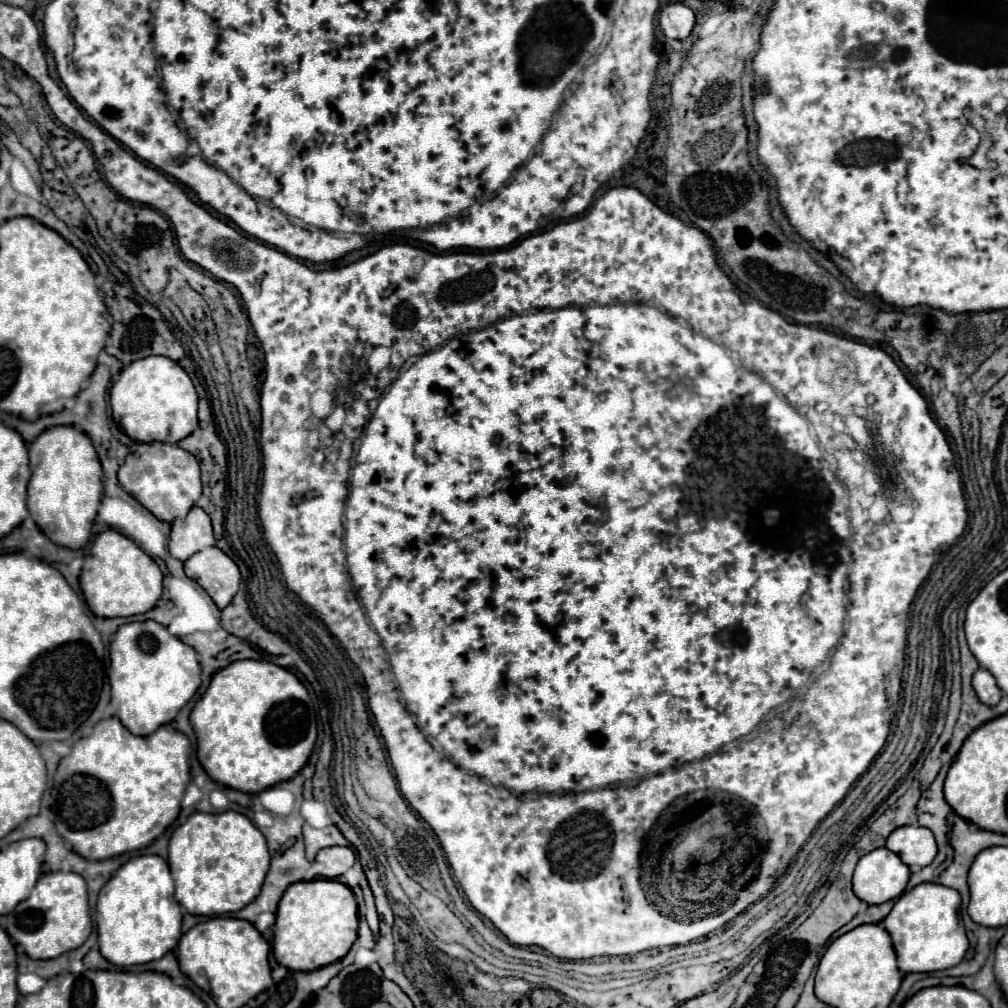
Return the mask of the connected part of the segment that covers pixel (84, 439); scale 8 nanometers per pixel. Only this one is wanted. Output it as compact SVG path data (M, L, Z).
M55 426L41 432L29 446L29 468L33 474L27 486L27 510L35 524L57 546L83 548L89 542L103 496L103 470L89 436L73 426Z

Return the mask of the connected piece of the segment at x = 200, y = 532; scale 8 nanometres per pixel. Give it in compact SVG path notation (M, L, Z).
M193 506L185 518L177 518L171 524L169 552L173 558L185 562L189 556L215 544L211 520L205 510Z

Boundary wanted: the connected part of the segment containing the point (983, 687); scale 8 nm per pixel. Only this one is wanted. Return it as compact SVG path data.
M979 668L979 670L973 674L971 684L973 684L973 690L975 690L977 698L979 698L985 706L997 706L997 702L999 702L1001 696L1003 696L1001 690L999 690L999 686L997 686L997 682L995 682L995 676L993 676L989 670L985 670L985 668Z

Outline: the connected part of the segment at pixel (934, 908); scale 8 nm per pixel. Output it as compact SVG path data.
M933 882L915 886L895 902L893 910L883 920L883 926L891 936L897 968L903 974L947 970L963 960L963 954L967 952L967 936L965 926L957 916L959 904L961 896L957 890Z

